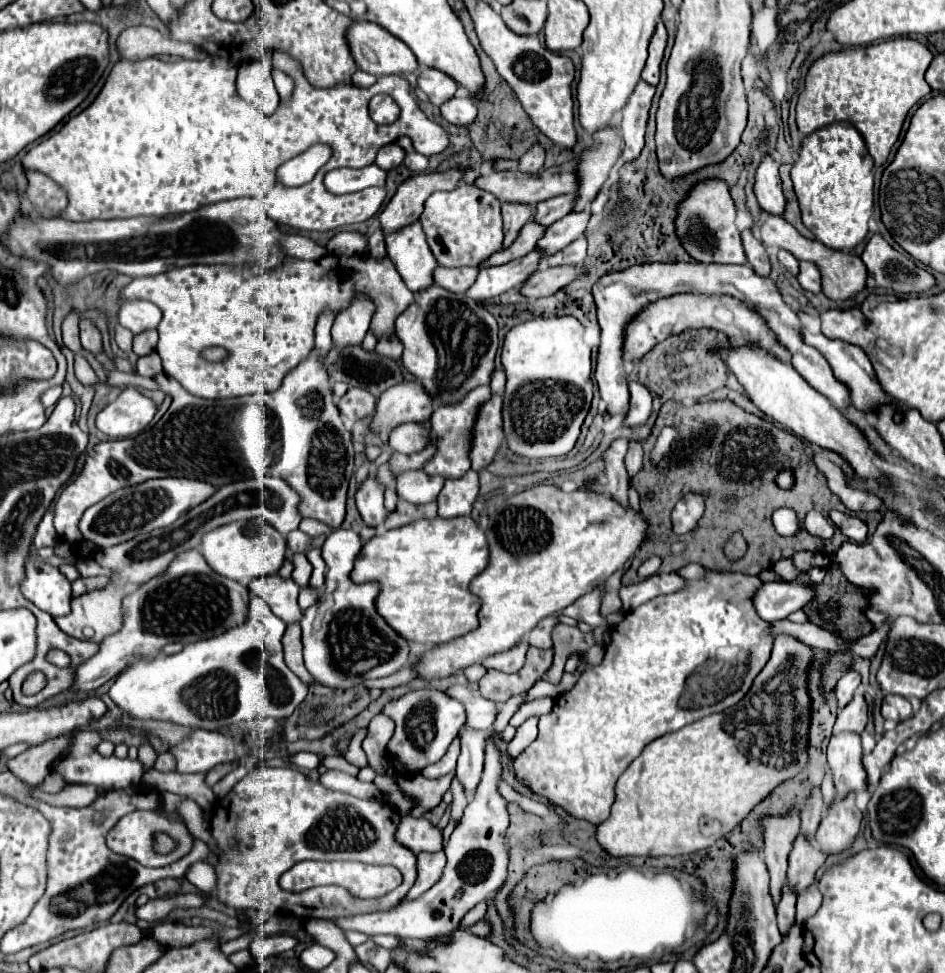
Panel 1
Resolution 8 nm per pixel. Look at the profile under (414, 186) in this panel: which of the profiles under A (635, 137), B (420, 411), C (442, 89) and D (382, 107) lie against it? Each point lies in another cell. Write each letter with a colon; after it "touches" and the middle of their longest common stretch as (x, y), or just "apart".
A: apart
B: apart
C: apart
D: apart

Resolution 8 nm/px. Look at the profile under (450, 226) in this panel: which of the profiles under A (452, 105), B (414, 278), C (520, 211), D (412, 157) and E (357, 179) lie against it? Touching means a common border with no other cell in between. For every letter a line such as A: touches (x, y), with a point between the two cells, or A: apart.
A: apart
B: touches (427, 243)
C: touches (502, 225)
D: apart
E: apart

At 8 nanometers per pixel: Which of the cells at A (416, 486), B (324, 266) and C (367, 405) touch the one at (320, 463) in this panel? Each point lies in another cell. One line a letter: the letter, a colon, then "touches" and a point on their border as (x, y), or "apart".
A: apart
B: touches (290, 370)
C: touches (339, 411)

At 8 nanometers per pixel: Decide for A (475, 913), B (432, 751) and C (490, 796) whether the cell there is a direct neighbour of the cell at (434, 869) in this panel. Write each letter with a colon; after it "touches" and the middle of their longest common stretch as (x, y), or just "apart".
A: apart
B: apart
C: touches (435, 883)

